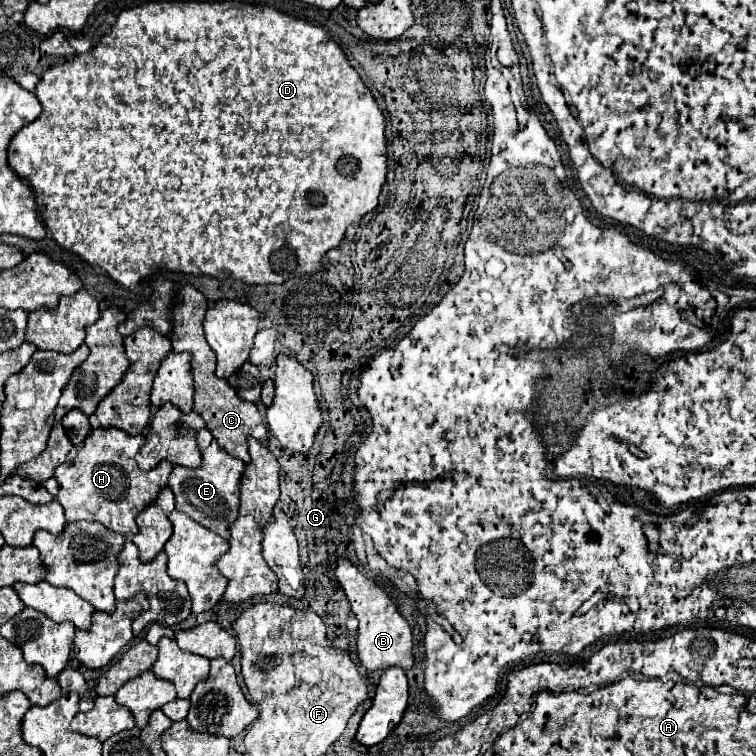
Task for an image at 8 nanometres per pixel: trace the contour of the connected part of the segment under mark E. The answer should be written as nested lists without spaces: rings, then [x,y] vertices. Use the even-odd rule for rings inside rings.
[[[202,428],[196,434],[196,442],[202,454],[202,464],[198,468],[188,468],[188,466],[174,466],[170,472],[170,490],[174,492],[176,498],[176,510],[188,514],[198,522],[200,526],[206,526],[208,530],[216,532],[224,540],[230,540],[230,524],[238,516],[238,486],[240,486],[240,474],[244,470],[244,462],[230,456],[224,448],[216,444],[212,438],[210,430]]]

